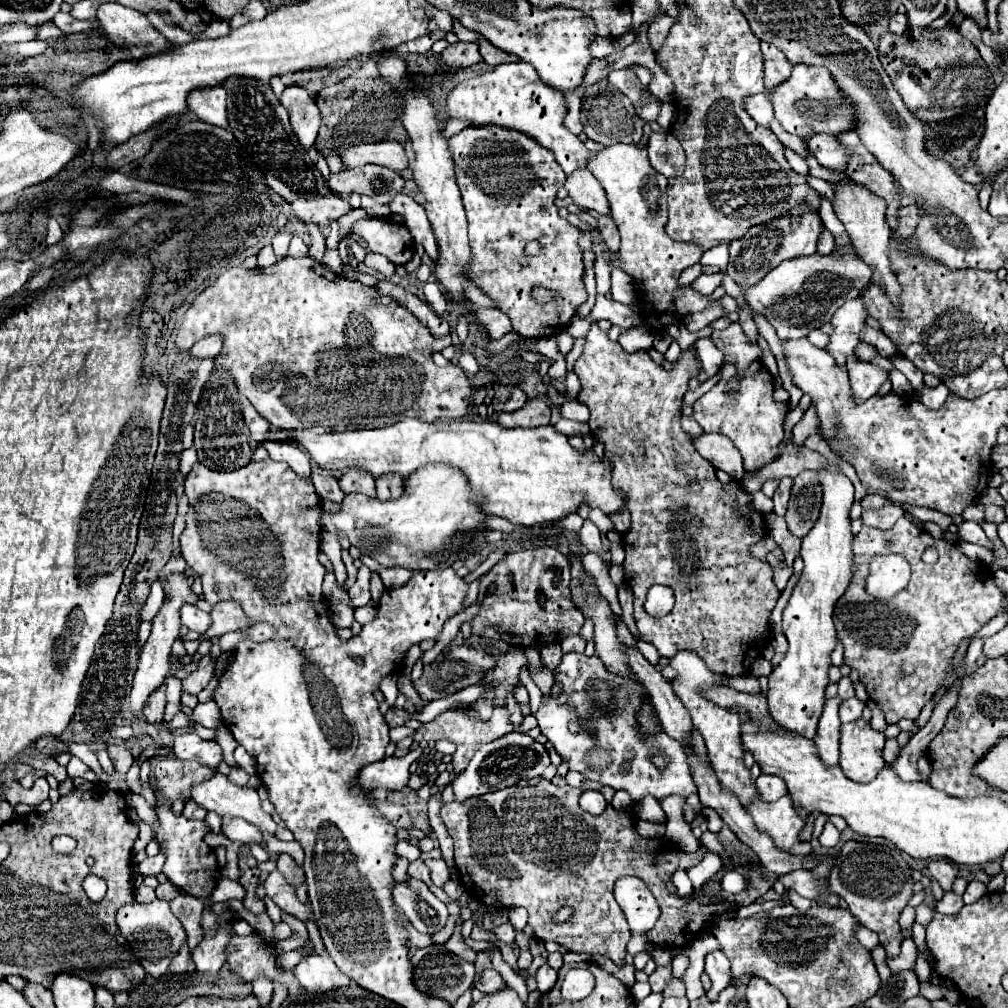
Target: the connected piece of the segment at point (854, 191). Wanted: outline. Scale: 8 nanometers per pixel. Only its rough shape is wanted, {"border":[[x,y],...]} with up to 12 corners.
{"border":[[835,183],[835,213],[889,299],[901,293],[889,263],[887,203]]}

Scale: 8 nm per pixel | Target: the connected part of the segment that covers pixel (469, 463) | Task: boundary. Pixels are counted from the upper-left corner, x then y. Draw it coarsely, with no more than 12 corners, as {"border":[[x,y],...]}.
{"border":[[553,425],[289,431],[319,467],[457,465],[519,525],[621,513],[611,459]]}

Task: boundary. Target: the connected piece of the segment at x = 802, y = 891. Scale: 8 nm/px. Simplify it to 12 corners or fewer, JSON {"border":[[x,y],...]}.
{"border":[[795,871],[777,881],[809,901],[819,901],[819,877]]}

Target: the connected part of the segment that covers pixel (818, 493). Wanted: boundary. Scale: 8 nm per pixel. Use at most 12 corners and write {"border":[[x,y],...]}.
{"border":[[815,471],[795,477],[787,525],[805,537],[823,501]]}

